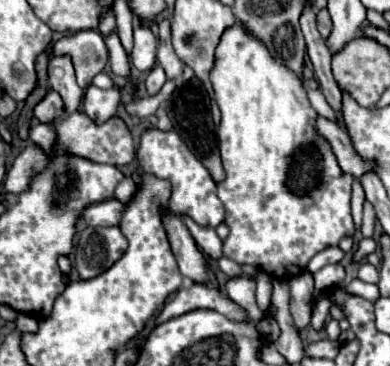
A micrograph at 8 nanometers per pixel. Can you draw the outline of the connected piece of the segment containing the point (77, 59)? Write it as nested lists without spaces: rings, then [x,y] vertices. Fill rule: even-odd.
[[[80,30],[54,44],[54,54],[70,54],[80,88],[88,88],[92,78],[104,70],[108,50],[98,30]]]

